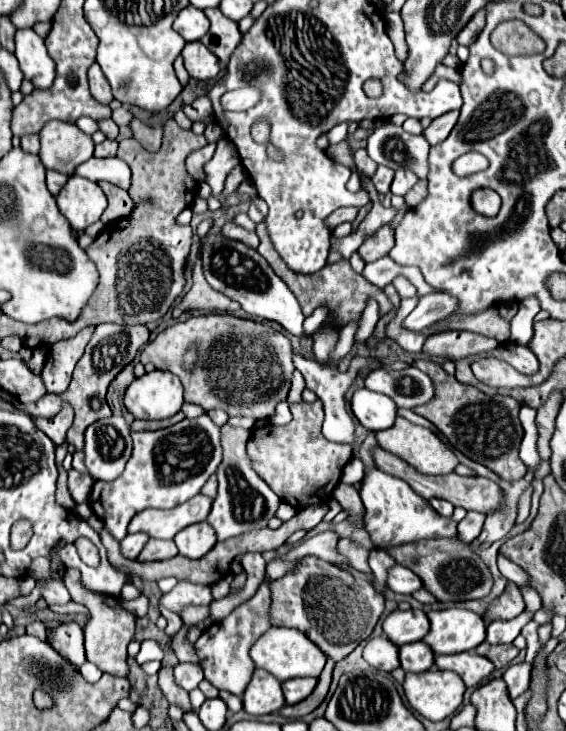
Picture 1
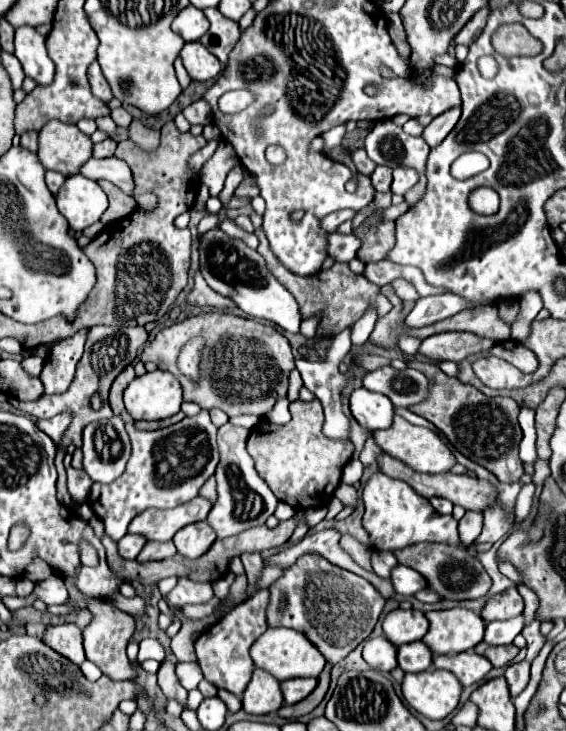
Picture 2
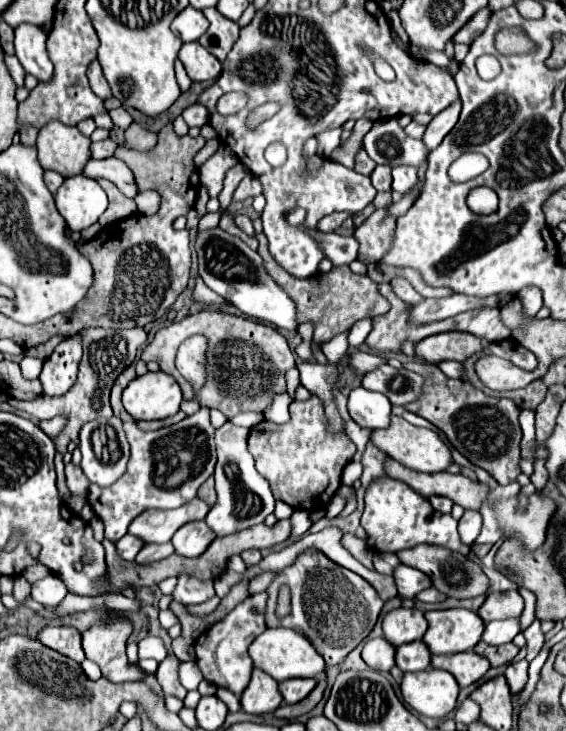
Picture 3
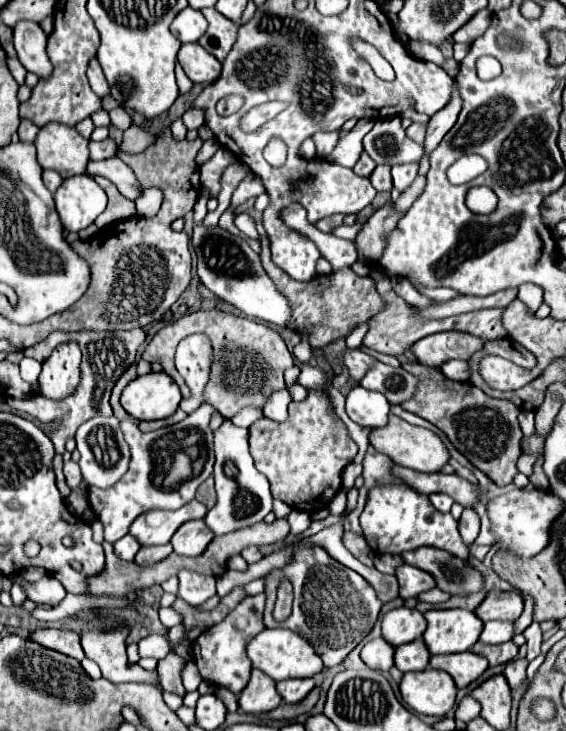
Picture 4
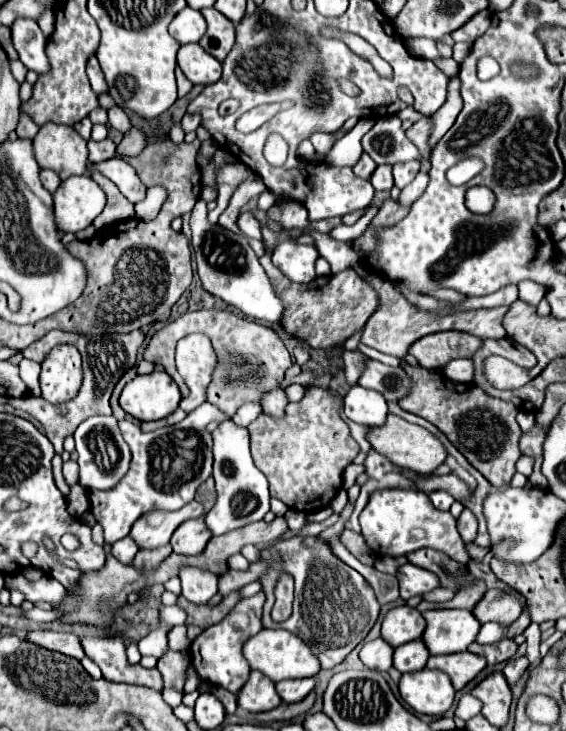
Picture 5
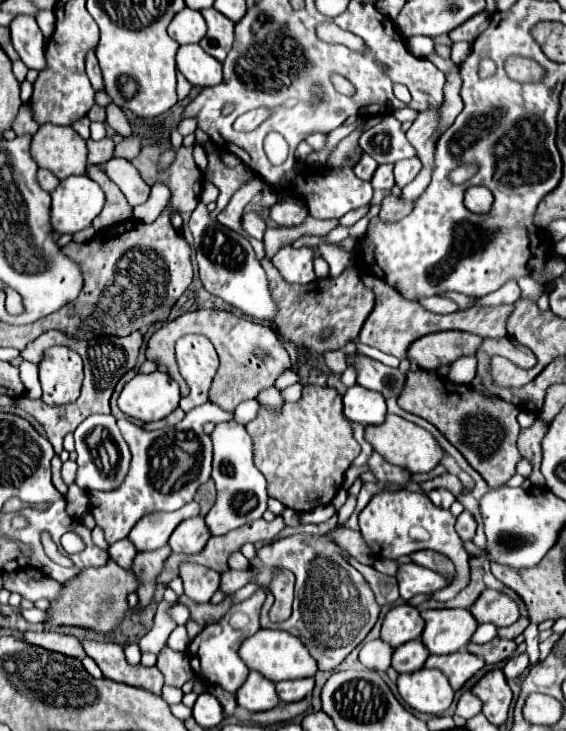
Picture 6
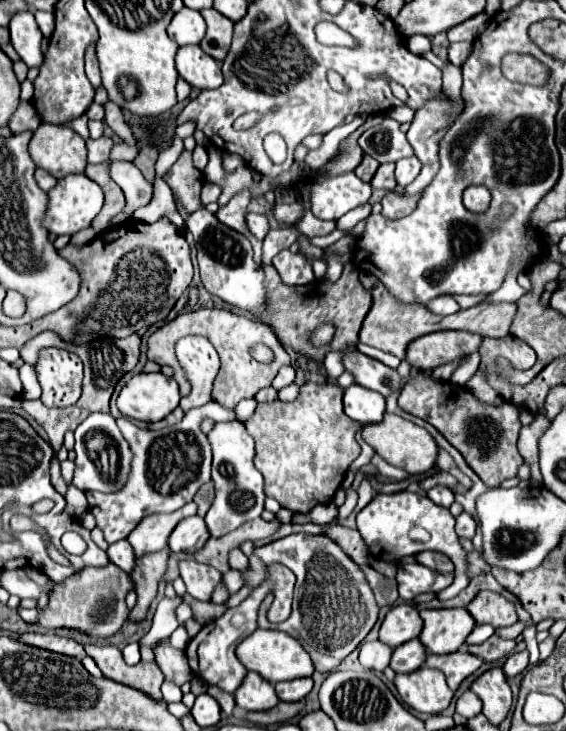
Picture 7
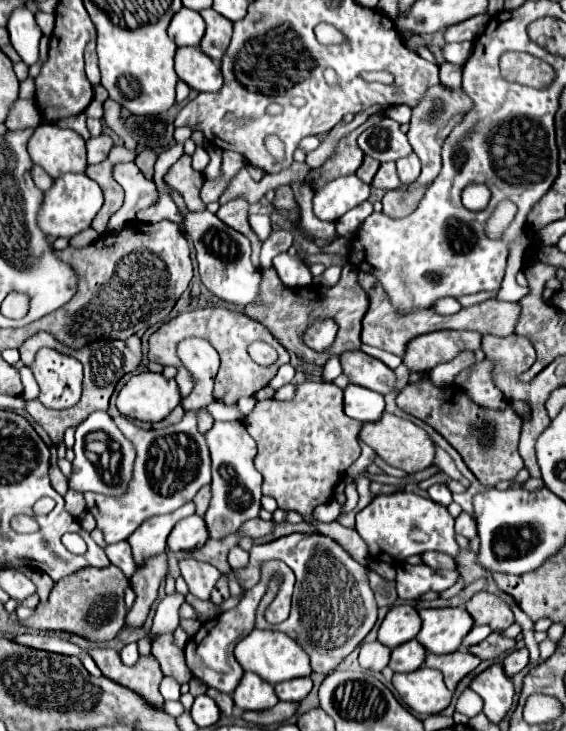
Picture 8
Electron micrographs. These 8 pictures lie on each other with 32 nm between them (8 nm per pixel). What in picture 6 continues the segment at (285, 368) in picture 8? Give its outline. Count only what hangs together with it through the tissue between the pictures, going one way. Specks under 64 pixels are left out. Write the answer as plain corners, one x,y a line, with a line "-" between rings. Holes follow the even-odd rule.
290,369
285,370
276,380
275,387
279,390
283,390
284,388
298,383
300,381
300,377
297,374
291,372

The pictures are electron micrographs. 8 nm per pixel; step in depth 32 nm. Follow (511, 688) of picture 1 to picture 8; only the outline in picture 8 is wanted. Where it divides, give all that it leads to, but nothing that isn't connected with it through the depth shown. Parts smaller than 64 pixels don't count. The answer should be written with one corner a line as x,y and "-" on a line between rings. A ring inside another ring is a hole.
520,648
520,650
512,650
506,658
504,658
504,670
508,676
518,674
522,668
526,668
528,664
528,648

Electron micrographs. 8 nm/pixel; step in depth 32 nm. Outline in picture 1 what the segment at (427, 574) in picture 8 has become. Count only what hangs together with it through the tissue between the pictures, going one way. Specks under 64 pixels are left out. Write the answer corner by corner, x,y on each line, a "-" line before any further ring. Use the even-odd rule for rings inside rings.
396,564
388,572
388,586
390,586
392,592
412,594
412,592
416,592
416,590
422,588
422,580
410,568

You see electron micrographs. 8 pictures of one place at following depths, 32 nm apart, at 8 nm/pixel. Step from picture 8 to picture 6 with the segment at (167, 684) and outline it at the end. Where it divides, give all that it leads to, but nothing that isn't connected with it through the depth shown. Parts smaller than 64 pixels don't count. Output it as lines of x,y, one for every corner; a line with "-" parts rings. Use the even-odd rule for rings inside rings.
166,686
162,688
162,698
169,704
181,703
184,693
180,688
172,688
172,686

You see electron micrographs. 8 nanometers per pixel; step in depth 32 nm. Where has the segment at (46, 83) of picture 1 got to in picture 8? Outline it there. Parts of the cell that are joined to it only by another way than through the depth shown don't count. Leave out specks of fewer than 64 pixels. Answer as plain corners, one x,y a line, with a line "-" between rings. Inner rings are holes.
26,6
16,8
16,12
12,12
12,18
8,18
6,28
10,32
10,42
14,50
28,66
32,66
38,60
38,42
42,38
42,32
34,20
34,14

